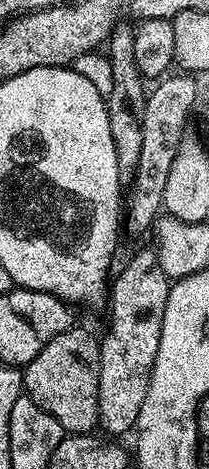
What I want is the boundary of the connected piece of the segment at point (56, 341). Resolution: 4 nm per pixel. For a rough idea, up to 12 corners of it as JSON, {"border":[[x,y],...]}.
{"border":[[75,326],[24,368],[63,433],[99,427],[100,340]]}

